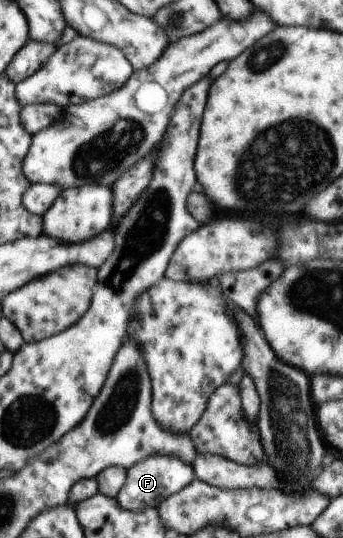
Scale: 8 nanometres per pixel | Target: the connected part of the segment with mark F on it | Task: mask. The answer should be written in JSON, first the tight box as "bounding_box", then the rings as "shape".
{"bounding_box":[116,455,195,511],"shape":[[[151,455],[127,471],[125,484],[116,496],[117,503],[121,509],[127,509],[127,511],[143,511],[149,507],[159,508],[163,499],[178,493],[193,479],[195,479],[195,471],[191,465],[183,463],[183,459],[171,457],[171,455]]]}

